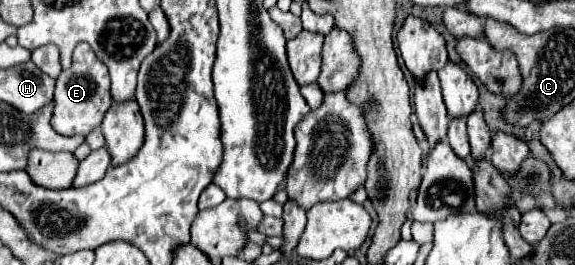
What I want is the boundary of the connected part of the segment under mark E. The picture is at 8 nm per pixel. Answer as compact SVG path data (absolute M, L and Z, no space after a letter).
M78 43L72 53L72 65L64 69L56 79L56 95L54 95L54 113L52 127L60 135L88 135L96 127L100 127L104 113L112 105L110 95L110 79L108 67L100 59L96 59L92 47L88 43Z

